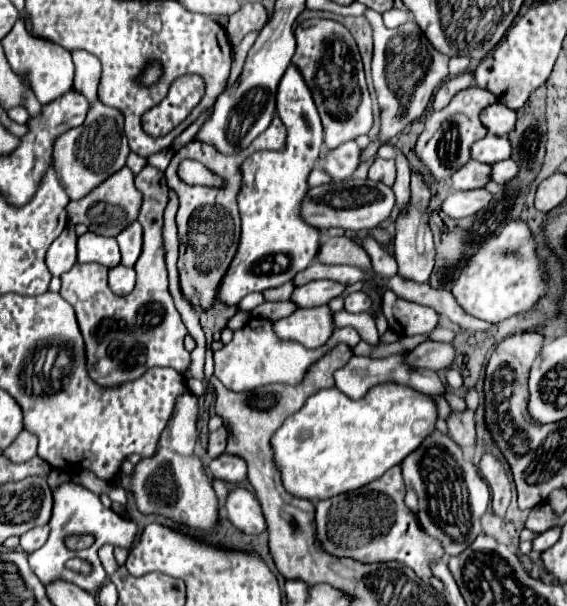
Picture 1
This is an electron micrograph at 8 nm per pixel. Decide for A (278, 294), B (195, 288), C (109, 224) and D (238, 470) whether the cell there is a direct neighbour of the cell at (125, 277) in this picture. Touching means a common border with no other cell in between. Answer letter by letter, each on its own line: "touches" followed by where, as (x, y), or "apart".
A: apart
B: apart
C: apart
D: apart

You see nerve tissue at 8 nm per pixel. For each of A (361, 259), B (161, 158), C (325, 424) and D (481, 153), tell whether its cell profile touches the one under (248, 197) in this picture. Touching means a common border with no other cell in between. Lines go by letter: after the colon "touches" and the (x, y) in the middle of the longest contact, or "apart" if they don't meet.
A: touches (318, 248)
B: apart
C: apart
D: apart

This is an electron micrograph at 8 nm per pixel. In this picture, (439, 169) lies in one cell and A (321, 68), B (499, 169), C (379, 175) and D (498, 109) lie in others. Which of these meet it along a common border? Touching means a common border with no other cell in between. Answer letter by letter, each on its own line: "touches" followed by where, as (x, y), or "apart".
A: apart
B: apart
C: apart
D: touches (481, 112)

